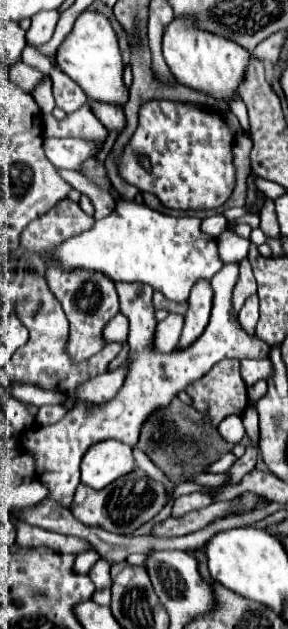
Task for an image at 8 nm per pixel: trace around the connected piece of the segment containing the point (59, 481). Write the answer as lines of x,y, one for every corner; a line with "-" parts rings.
223,264
223,268
211,278
211,286
213,286
213,310
211,310
211,320
203,332
203,336
199,336
199,340
195,340
195,344
191,344
191,348
183,348
183,350
171,350
167,354
159,354
159,350
155,348
155,328
157,328
157,318
155,318
155,308
153,308
153,288
149,284
115,284
119,300
121,300
121,312
129,318
129,346
131,346
131,354
129,354
129,364
127,364
127,378
121,386
121,390
103,404
87,404
87,402
79,402
75,404
59,422
49,424
49,426
39,426
39,428
29,428
19,436
19,442
23,446
23,450
27,454
31,454
35,458
35,476
37,480
49,490
49,500
59,502
63,508
71,508
73,502
73,494
79,480
79,462
83,458
83,454
87,452
87,448
91,444
97,444
101,440
121,440
125,444
135,444
139,440
139,432
143,430
143,424
147,424
149,416
155,414
157,410
167,408
167,404
171,404
173,398
177,398
177,394
181,390
187,388
187,384
199,380
201,376
205,376
205,372
209,368
213,368
213,364
225,360
225,358
251,358
251,360
263,360
267,358
267,348
271,348
267,342
259,340
257,336
251,336
243,330
241,322
233,316
233,308
231,308
231,290
237,282
237,272
239,272
239,264

